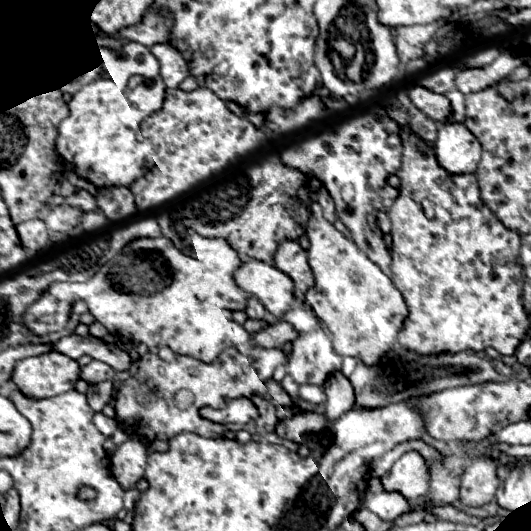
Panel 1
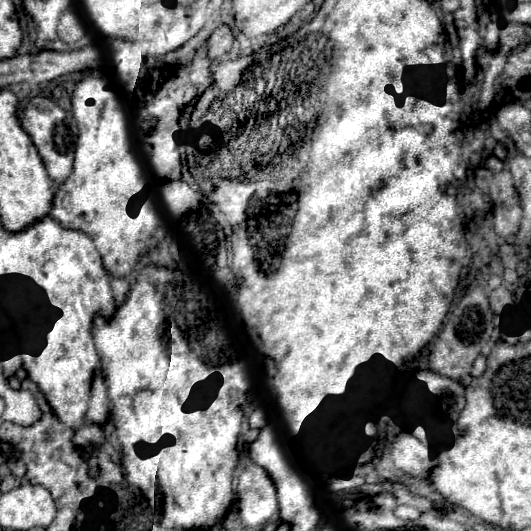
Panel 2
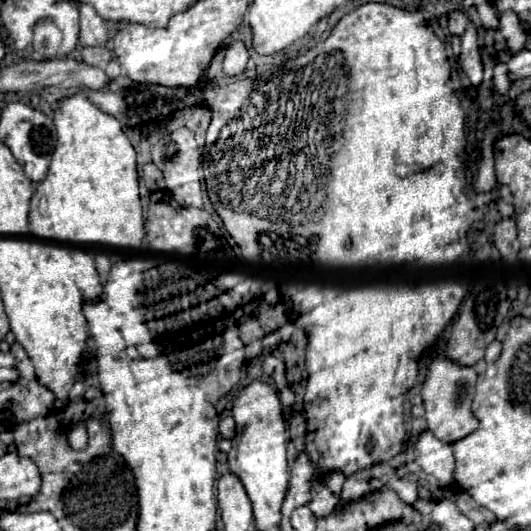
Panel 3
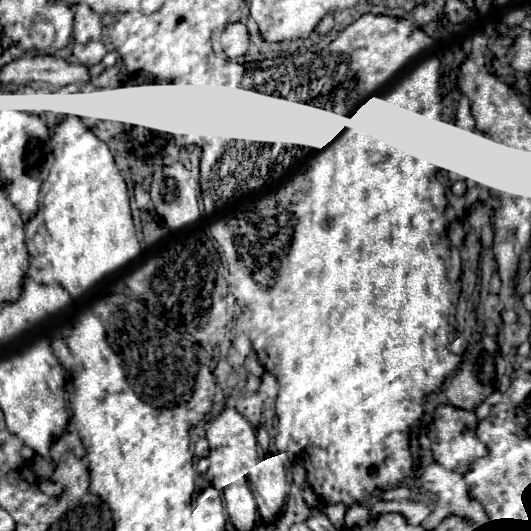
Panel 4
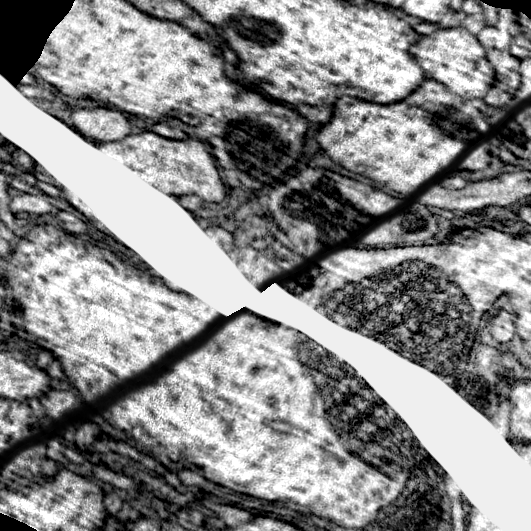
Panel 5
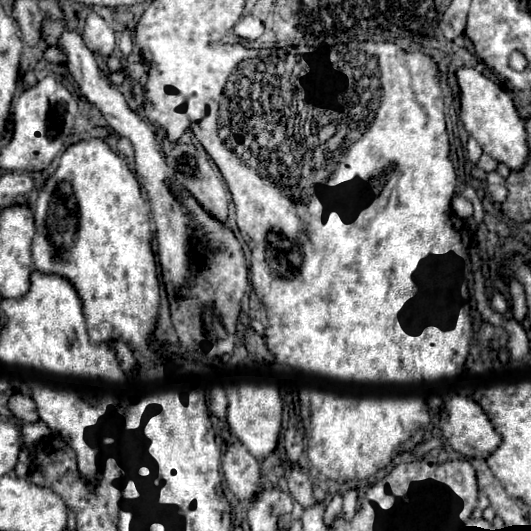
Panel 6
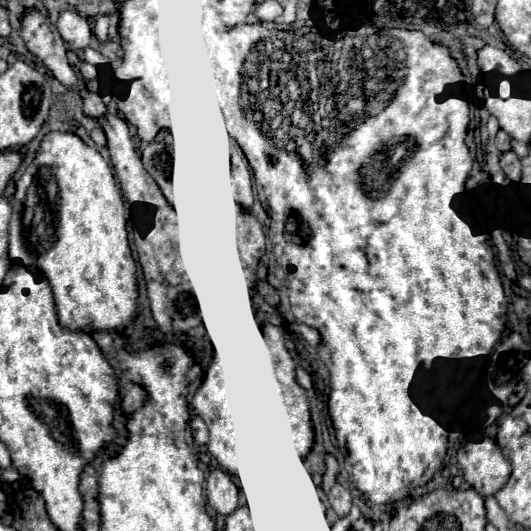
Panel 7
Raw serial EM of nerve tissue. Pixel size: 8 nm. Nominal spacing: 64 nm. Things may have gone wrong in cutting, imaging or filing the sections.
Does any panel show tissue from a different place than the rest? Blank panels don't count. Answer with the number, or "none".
1

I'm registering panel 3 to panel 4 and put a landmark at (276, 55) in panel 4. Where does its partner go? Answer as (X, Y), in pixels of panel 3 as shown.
(277, 57)

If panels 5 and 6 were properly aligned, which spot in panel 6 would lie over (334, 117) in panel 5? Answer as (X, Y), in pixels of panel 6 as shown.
(112, 328)

